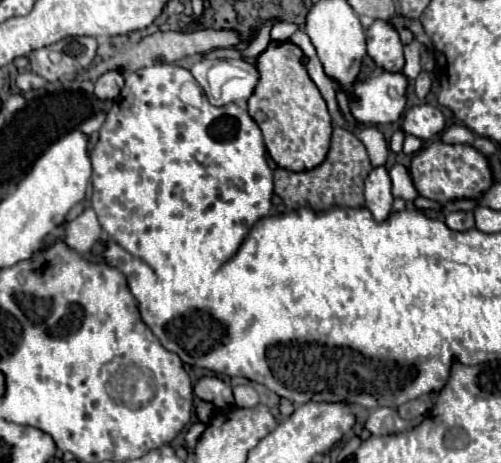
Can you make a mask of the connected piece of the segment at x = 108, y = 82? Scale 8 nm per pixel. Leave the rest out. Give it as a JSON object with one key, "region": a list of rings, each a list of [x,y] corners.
{"region":[[[118,70],[106,72],[96,80],[96,88],[94,88],[94,96],[98,100],[114,100],[120,90],[124,86],[124,76]]]}

